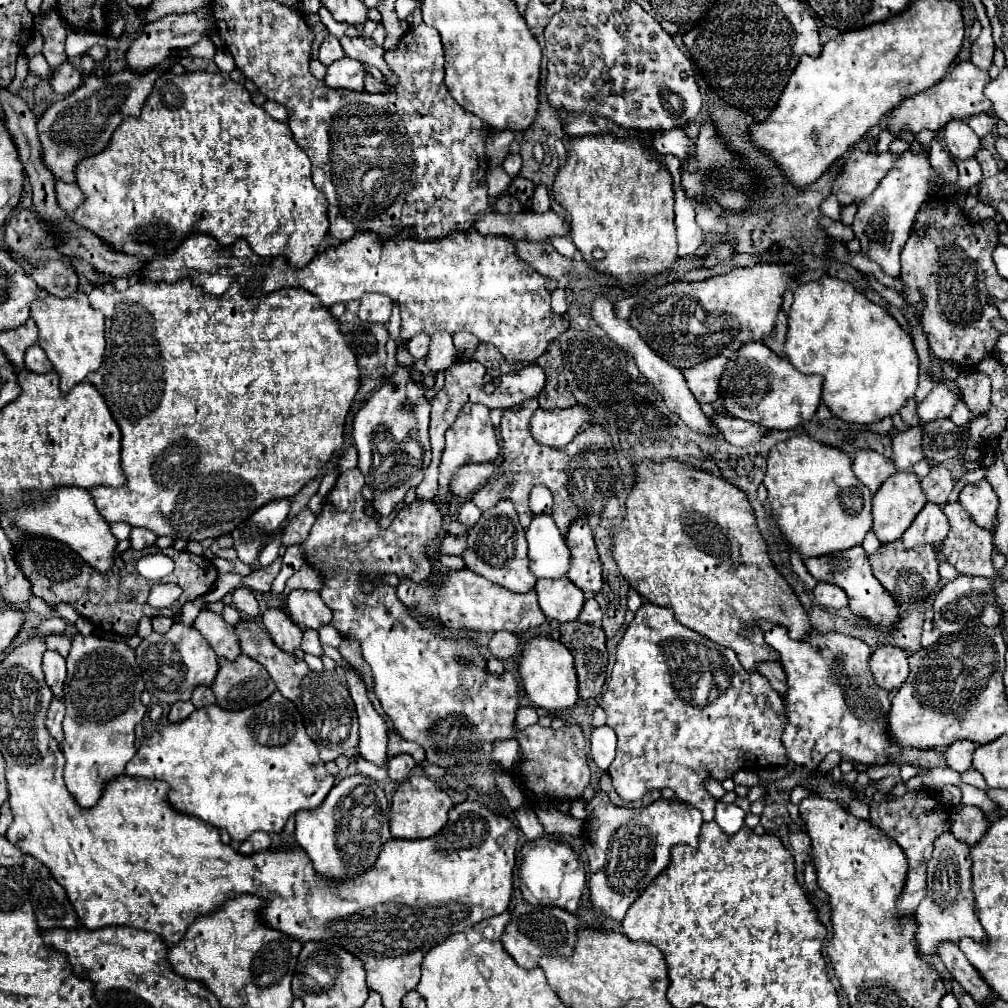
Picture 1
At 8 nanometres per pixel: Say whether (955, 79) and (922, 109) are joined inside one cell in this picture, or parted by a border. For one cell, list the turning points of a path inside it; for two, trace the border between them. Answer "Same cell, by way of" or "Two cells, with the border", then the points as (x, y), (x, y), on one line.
Same cell, by way of (940, 92)

